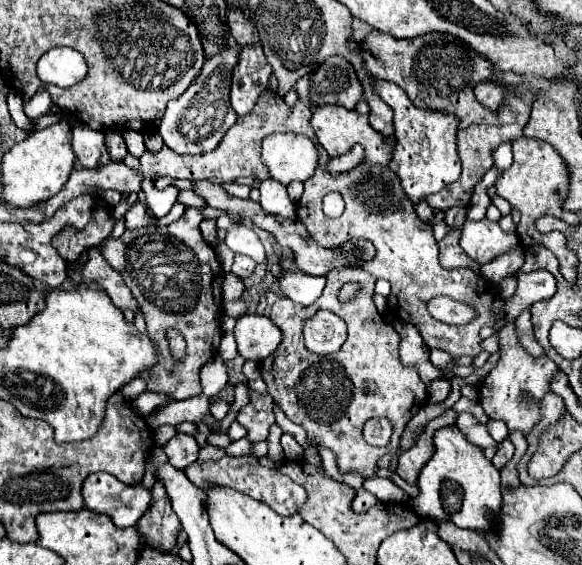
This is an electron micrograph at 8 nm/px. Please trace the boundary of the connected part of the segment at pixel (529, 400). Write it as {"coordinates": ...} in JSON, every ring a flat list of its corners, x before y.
{"coordinates":[[506,323,500,329,500,361,498,365,488,373,484,383,480,385,480,403,490,419,500,419,508,425,508,431,520,431,524,437,534,429,534,425,540,423,540,401,550,391,550,379,558,371,556,363,548,357,534,359,530,357,518,343,514,325]]}

